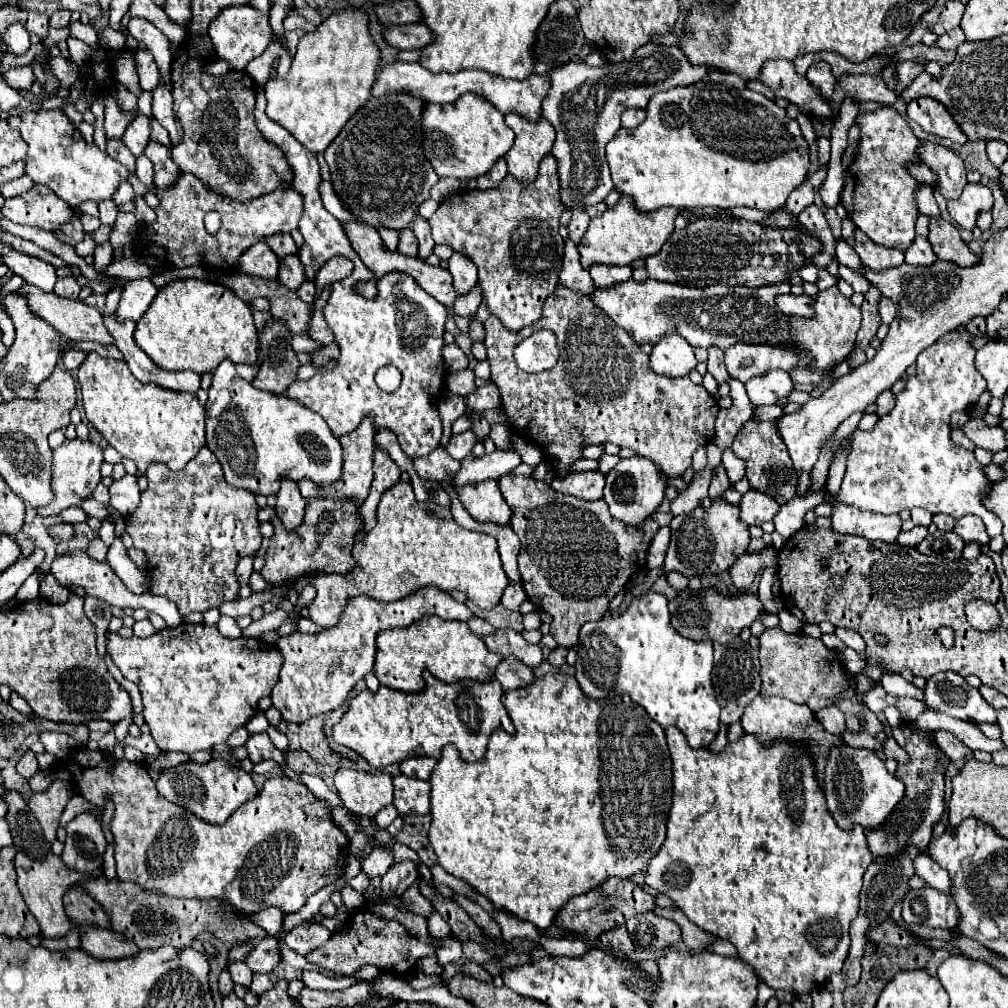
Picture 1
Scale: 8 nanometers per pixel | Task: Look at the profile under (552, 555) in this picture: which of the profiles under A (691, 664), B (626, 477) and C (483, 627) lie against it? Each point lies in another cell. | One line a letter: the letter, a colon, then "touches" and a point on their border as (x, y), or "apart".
A: touches (583, 624)
B: touches (622, 521)
C: apart

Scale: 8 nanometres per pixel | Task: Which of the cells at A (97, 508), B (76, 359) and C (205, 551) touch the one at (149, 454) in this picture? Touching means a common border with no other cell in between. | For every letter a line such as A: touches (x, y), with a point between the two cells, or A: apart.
A: apart
B: touches (80, 365)
C: touches (172, 469)

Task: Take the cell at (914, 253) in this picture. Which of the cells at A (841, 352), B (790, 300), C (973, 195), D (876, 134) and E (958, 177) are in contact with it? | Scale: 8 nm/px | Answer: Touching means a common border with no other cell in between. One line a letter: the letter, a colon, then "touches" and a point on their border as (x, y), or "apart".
A: apart
B: apart
C: apart
D: touches (910, 243)
E: apart

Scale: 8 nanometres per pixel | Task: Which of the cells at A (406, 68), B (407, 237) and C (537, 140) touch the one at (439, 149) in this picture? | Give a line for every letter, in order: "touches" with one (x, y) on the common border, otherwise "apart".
A: touches (481, 97)
B: apart
C: touches (510, 130)

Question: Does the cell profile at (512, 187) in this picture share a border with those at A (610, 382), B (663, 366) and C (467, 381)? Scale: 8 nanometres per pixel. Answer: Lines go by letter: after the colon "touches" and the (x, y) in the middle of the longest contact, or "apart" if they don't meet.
A: touches (525, 326)
B: apart
C: apart

